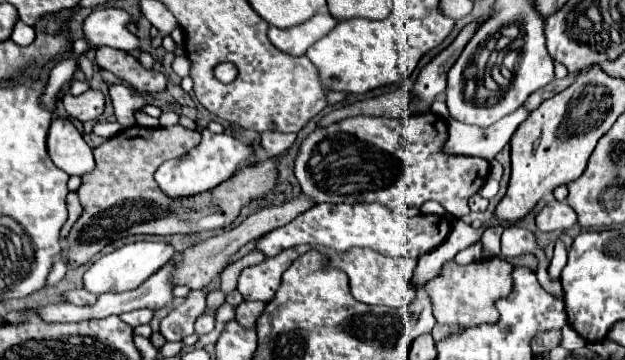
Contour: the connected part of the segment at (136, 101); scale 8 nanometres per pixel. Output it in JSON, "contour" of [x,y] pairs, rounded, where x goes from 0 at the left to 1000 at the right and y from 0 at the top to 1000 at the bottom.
{"contour":[[[195,233],[176,239],[176,272],[179,272],[179,289],[182,289],[186,328],[198,356],[214,344],[214,311],[218,306],[227,306],[230,294],[240,289],[237,267],[230,267],[227,256],[214,250],[214,244],[202,244]]]}

